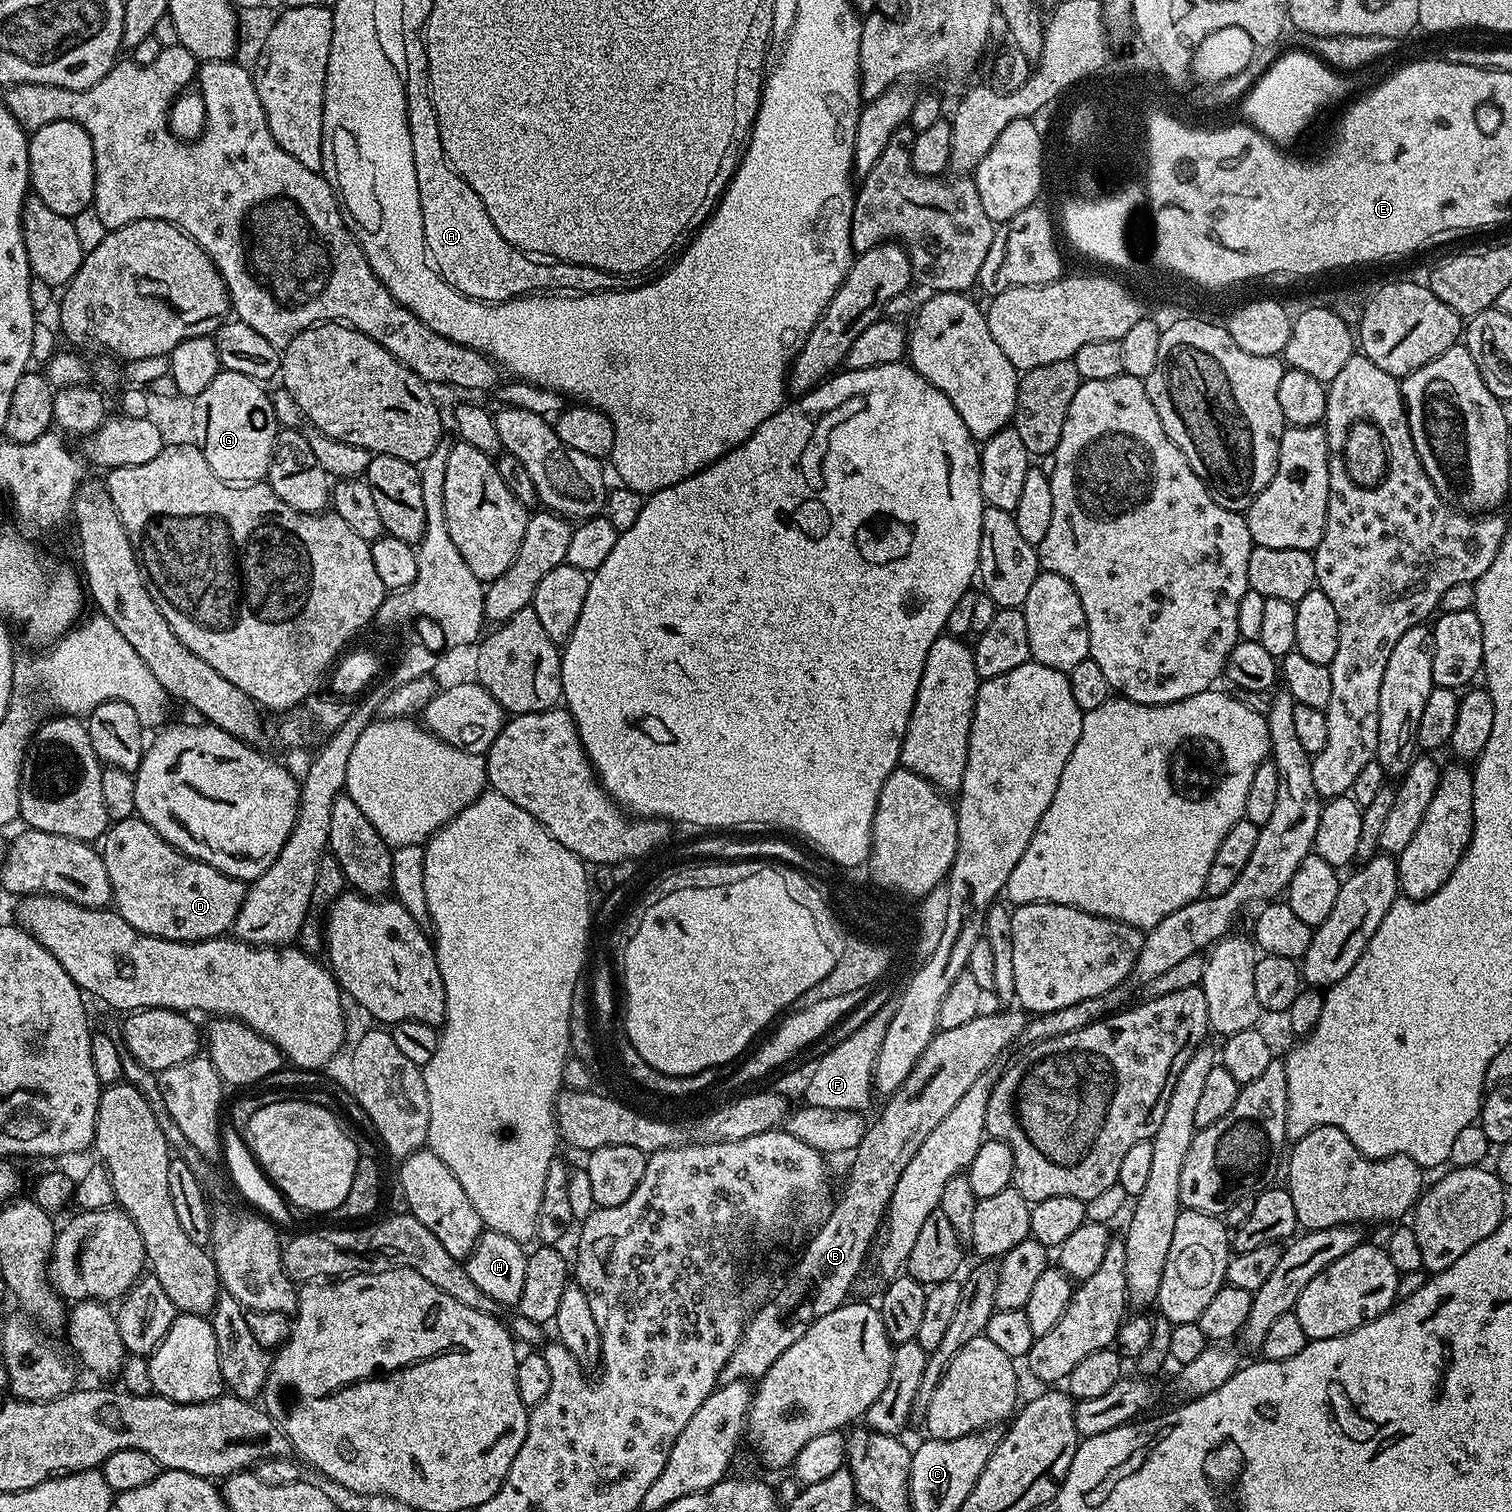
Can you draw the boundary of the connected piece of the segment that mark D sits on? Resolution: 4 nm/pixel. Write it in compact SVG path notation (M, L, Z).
M139 816L115 821L102 837L114 911L136 932L167 940L215 940L235 925L246 884L170 846Z

